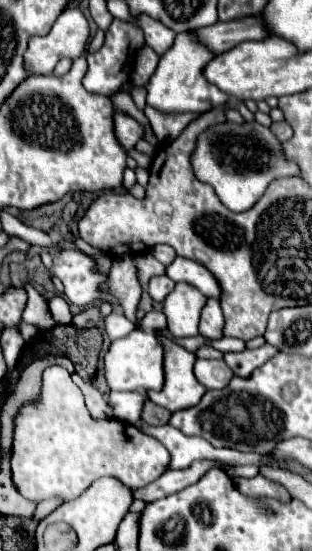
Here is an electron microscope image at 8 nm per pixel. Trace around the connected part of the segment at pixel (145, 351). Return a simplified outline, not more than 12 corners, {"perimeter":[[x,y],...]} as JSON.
{"perimeter":[[134,329],[104,355],[110,391],[160,391],[162,345]]}

